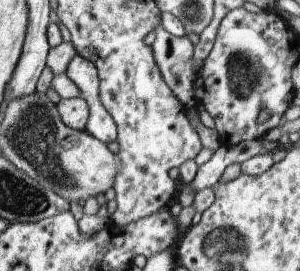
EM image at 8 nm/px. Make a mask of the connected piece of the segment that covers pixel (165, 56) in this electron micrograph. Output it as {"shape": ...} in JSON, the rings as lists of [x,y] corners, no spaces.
{"shape":[[[163,24],[157,25],[151,49],[169,89],[187,109],[195,109],[198,102],[193,83],[197,73],[193,69],[194,46],[189,37],[171,35]]]}

